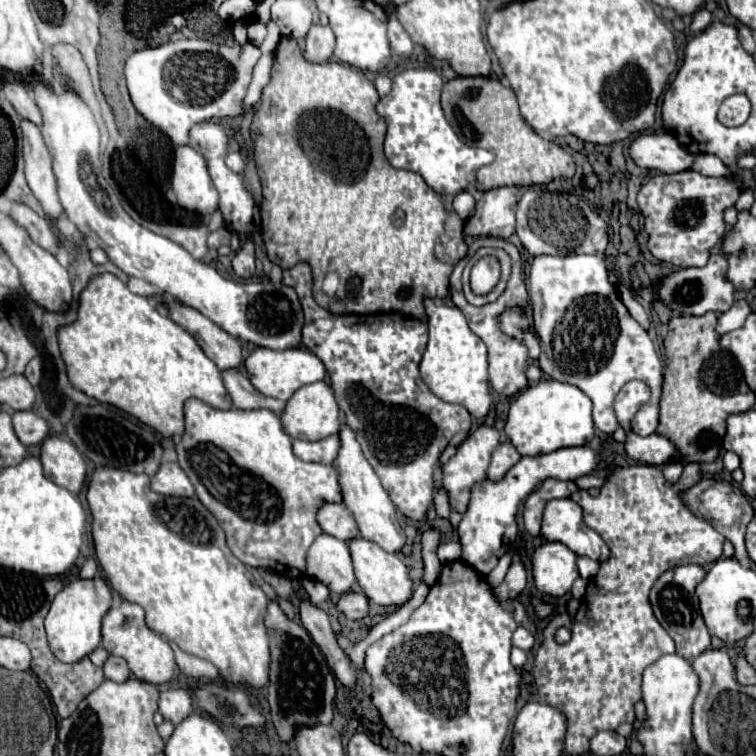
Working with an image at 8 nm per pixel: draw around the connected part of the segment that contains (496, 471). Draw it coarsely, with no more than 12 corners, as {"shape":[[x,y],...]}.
{"shape":[[506,441],[492,451],[488,477],[498,481],[520,461],[516,447]]}

